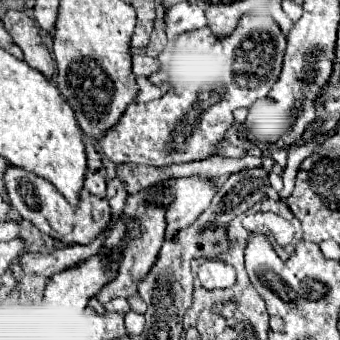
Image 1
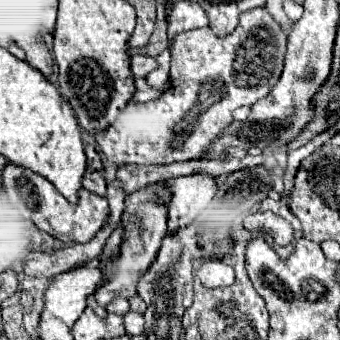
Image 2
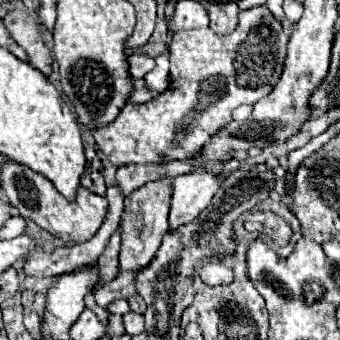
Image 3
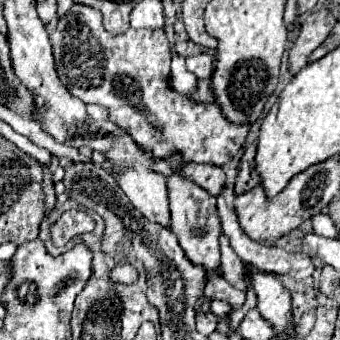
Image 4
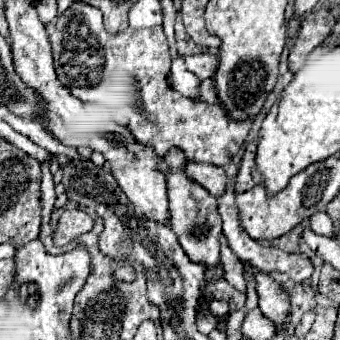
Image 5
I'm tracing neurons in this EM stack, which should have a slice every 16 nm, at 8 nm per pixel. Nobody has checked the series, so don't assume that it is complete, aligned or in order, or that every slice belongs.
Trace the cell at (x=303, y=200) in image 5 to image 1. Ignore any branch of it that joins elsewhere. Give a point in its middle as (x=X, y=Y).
(x=37, y=201)

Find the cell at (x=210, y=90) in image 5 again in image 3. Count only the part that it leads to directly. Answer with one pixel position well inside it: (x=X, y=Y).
(x=139, y=94)

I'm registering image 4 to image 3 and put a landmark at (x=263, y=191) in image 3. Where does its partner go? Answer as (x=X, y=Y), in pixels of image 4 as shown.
(x=76, y=191)

